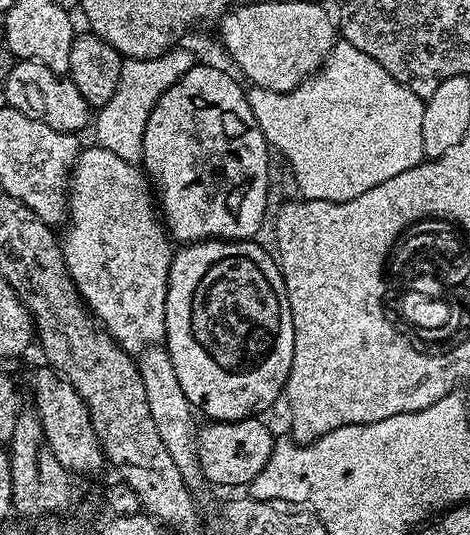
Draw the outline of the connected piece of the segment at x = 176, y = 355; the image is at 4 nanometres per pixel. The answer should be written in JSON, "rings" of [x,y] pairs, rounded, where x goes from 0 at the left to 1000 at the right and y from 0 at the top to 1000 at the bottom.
{"rings":[[[460,441],[443,447],[434,452],[406,452],[387,458],[383,465],[370,473],[368,490],[360,495],[360,529],[355,531],[355,564],[351,568],[351,630],[347,634],[347,645],[353,654],[360,656],[364,665],[364,680],[372,688],[372,703],[381,703],[381,725],[389,725],[389,740],[398,740],[398,748],[411,757],[413,768],[438,774],[438,783],[455,789],[506,789],[519,781],[536,781],[553,776],[553,766],[564,766],[581,750],[600,742],[606,712],[615,701],[615,690],[619,688],[619,673],[623,671],[623,652],[628,650],[628,613],[623,611],[623,600],[619,598],[619,576],[615,574],[615,548],[606,544],[606,525],[598,514],[598,501],[589,495],[587,480],[579,473],[572,475],[553,460],[553,450],[547,449],[481,449],[477,443]]]}

